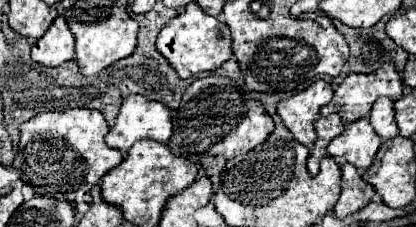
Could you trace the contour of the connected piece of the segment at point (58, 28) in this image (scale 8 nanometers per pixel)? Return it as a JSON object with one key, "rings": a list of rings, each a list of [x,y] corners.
{"rings":[[[57,16],[49,30],[33,44],[31,58],[45,66],[59,66],[75,58],[75,38],[63,16]]]}

